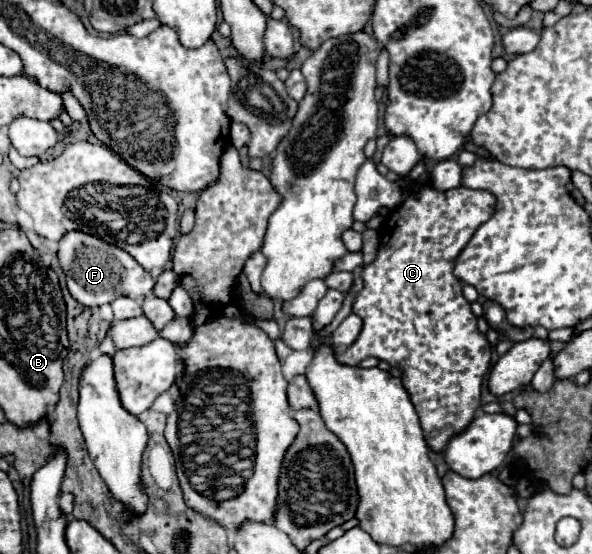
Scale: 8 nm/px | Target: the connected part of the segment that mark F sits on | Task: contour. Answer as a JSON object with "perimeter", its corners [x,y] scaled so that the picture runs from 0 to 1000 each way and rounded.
{"perimeter":[[[111,419],[98,437],[98,473],[111,495],[111,516],[125,542],[155,556],[186,549],[199,534],[243,538],[260,520],[260,502],[216,455],[142,419]]]}

